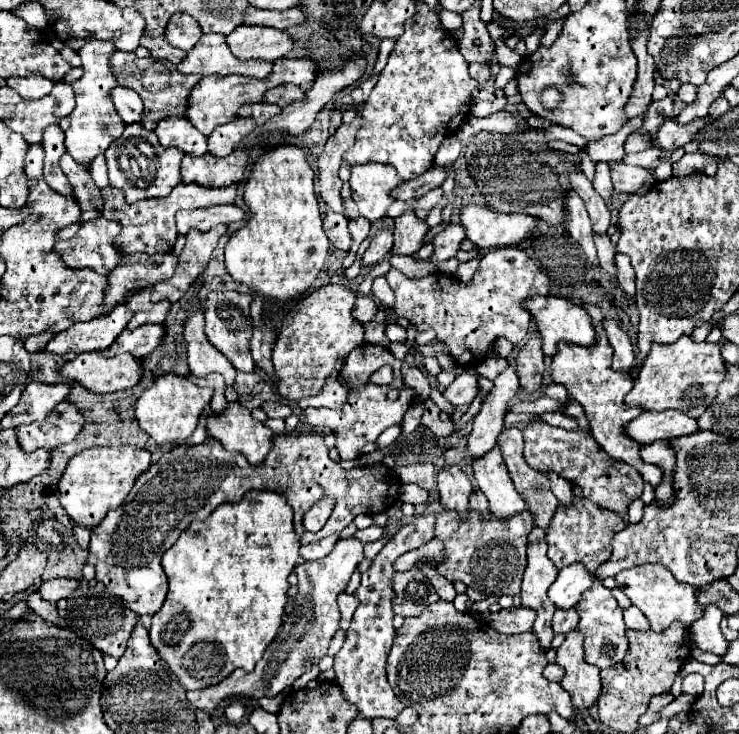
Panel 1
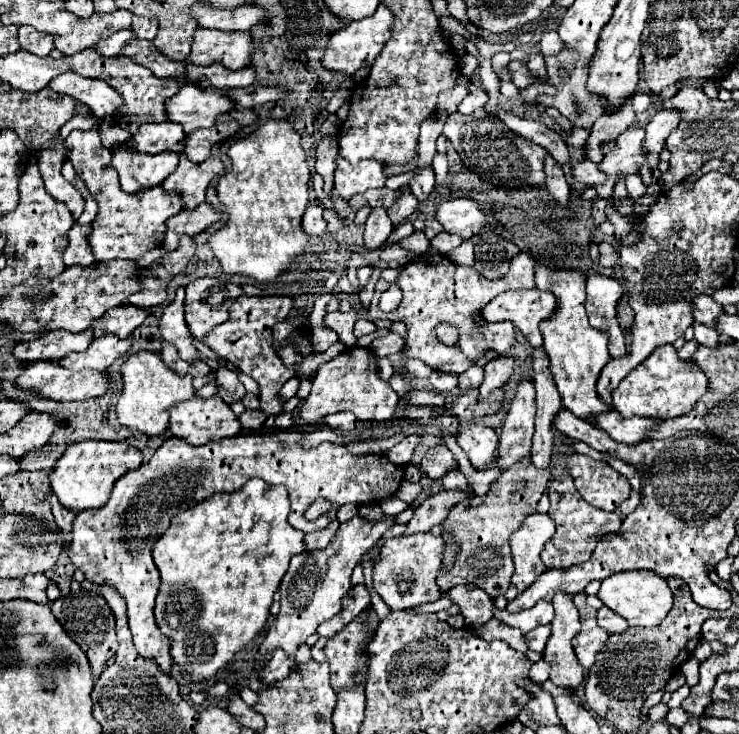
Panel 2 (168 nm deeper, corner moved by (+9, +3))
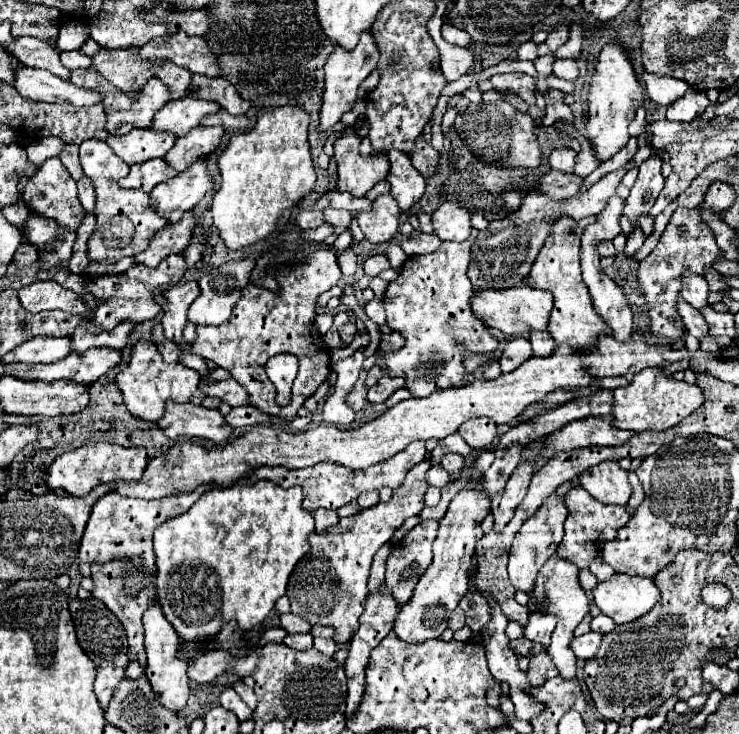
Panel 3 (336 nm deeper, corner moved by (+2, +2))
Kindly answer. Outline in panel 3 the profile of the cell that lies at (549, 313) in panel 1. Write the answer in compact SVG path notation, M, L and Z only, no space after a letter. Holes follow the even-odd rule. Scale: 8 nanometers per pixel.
M519 285L519 287L511 287L511 289L501 289L501 291L483 289L483 291L479 291L477 297L473 297L471 307L473 307L473 313L477 315L477 319L481 319L485 325L497 327L505 335L521 337L531 331L547 329L549 313L553 309L553 295L549 291L539 291L529 285Z

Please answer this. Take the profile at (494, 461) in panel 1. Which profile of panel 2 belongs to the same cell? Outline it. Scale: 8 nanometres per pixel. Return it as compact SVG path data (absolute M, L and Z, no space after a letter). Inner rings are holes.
M466 424L454 432L458 446L468 454L476 470L486 470L494 466L494 452L498 446L498 434L492 428Z

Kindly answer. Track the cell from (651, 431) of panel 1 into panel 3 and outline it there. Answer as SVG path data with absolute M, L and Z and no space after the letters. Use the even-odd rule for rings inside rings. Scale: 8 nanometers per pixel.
M613 415L609 417L585 417L577 419L547 439L545 459L553 457L557 451L589 447L589 445L621 445L635 433L625 433L613 429Z

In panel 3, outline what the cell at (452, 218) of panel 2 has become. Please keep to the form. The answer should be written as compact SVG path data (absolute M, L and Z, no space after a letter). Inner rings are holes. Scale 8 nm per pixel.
M445 201L437 211L433 211L431 221L441 241L467 241L469 239L471 213L453 201Z

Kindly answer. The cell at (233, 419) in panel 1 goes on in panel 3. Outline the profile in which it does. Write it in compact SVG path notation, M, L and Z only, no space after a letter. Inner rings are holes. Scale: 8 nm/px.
M173 403L165 407L165 415L157 423L163 433L171 439L177 437L199 437L209 439L215 445L225 445L231 439L233 427L225 421L225 415L219 409L207 409L193 403Z

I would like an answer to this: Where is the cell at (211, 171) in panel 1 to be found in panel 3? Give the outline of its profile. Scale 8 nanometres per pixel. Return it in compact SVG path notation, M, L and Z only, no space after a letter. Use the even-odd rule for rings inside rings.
M197 161L187 171L157 185L151 193L151 205L175 223L209 191L213 191L213 177L207 171L207 161Z

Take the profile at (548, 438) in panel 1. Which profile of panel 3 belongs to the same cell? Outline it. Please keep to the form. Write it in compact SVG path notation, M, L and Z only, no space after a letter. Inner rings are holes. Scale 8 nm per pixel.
M605 461L579 477L579 483L589 495L605 505L627 505L631 497L631 483L627 481L627 471L617 465L617 461Z

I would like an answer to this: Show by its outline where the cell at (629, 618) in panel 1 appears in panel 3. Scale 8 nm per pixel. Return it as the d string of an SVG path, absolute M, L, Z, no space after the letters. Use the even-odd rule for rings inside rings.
M597 615L593 617L591 621L591 629L593 631L599 631L599 633L609 633L615 629L615 621L611 617L605 617L605 615Z

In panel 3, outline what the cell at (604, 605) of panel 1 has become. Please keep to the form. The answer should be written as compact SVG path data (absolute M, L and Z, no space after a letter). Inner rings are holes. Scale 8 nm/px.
M589 631L589 633L581 635L581 637L575 637L575 639L571 641L571 647L573 647L573 651L575 651L575 655L577 655L579 659L587 661L587 659L595 657L595 653L597 653L597 649L599 649L599 645L601 645L601 637L603 637L601 633Z

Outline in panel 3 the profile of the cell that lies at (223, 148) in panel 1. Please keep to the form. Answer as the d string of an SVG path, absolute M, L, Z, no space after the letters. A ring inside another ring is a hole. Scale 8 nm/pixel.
M199 127L189 131L185 137L179 137L171 151L165 155L165 161L169 161L171 167L177 171L185 171L189 165L193 165L199 159L205 159L209 153L221 147L225 137L223 127Z

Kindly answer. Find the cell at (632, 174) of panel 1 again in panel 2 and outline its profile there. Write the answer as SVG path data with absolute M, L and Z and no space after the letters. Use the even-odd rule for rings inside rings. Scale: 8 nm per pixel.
M582 160L582 162L574 164L572 170L570 170L570 176L576 182L582 182L586 186L598 186L606 178L606 176L602 176L602 172L598 172L598 166L590 160Z

